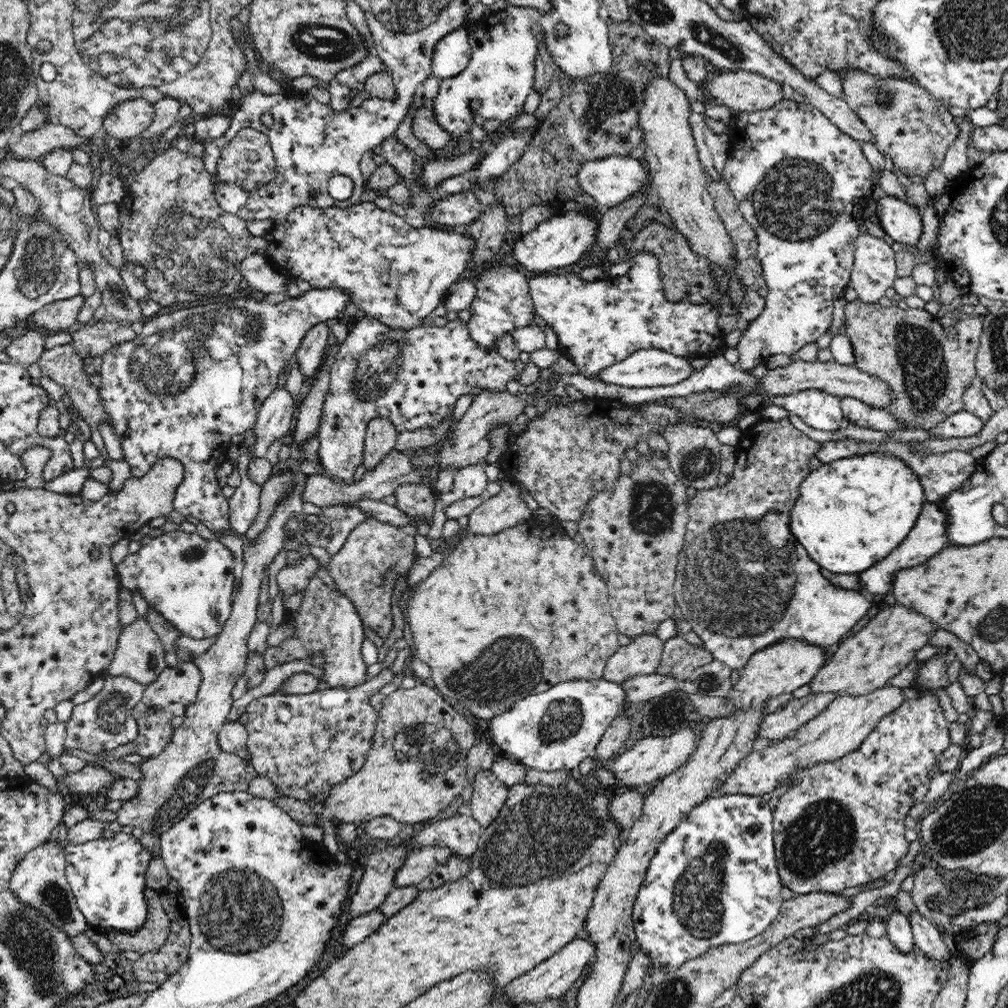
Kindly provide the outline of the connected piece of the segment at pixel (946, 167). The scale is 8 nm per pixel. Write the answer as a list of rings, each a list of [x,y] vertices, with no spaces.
[[[966,125],[959,132],[956,141],[948,148],[941,172],[951,181],[957,180],[961,174],[969,169],[968,149],[972,148],[972,129]]]

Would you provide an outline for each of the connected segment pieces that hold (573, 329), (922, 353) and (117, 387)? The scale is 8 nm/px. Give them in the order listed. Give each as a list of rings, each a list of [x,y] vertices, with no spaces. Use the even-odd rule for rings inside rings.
[[[642,250],[632,254],[631,259],[634,265],[625,276],[609,276],[600,281],[586,282],[576,274],[558,276],[556,273],[551,273],[540,274],[529,280],[535,314],[552,326],[558,337],[560,353],[577,366],[579,374],[597,378],[600,371],[622,362],[633,352],[642,349],[667,350],[686,358],[702,357],[708,360],[715,356],[723,356],[728,347],[725,341],[726,333],[718,326],[718,318],[723,314],[724,306],[728,304],[726,292],[720,291],[718,304],[672,302],[665,297],[658,257]]]
[[[857,298],[847,302],[843,311],[843,330],[853,346],[853,364],[860,371],[880,378],[880,381],[888,385],[888,389],[892,389],[892,402],[882,410],[892,414],[898,425],[928,430],[948,418],[950,414],[964,411],[964,391],[977,384],[975,360],[983,331],[982,317],[970,317],[961,321],[954,319],[957,337],[948,339],[942,322],[924,309],[908,307],[907,310],[901,310],[896,305],[887,308],[878,302],[863,302]]]
[[[333,286],[328,289],[312,289],[299,297],[288,297],[284,302],[270,304],[264,299],[261,301],[255,299],[234,299],[234,300],[216,300],[200,301],[195,307],[185,308],[170,313],[158,314],[146,320],[142,333],[134,340],[117,344],[114,348],[107,350],[103,354],[103,363],[101,367],[102,384],[99,386],[100,396],[106,409],[107,423],[114,429],[114,432],[120,436],[123,448],[123,459],[128,462],[131,470],[131,476],[144,476],[154,466],[156,462],[163,458],[175,458],[179,460],[184,467],[183,478],[180,484],[174,490],[173,505],[176,510],[184,517],[194,516],[198,518],[204,526],[207,526],[218,536],[230,534],[233,530],[230,524],[229,502],[228,498],[222,494],[222,488],[218,485],[215,471],[216,466],[224,459],[225,448],[230,444],[230,438],[234,434],[243,434],[250,432],[256,424],[260,408],[263,402],[278,388],[278,376],[283,372],[283,368],[288,360],[295,354],[295,350],[300,346],[302,339],[307,332],[318,323],[334,323],[340,320],[349,312],[353,304],[351,294],[343,288]]]

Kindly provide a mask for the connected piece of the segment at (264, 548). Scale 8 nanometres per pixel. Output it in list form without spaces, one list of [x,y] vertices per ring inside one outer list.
[[[304,477],[296,483],[289,497],[277,506],[261,537],[255,543],[244,541],[244,570],[239,591],[232,600],[230,617],[219,633],[218,640],[210,646],[210,650],[193,658],[202,676],[196,702],[192,702],[186,708],[183,725],[174,730],[172,741],[164,751],[140,764],[143,779],[137,781],[138,794],[136,798],[123,801],[115,822],[116,828],[141,826],[144,831],[158,832],[161,835],[207,798],[228,791],[248,791],[250,781],[259,775],[245,759],[223,752],[217,744],[217,736],[232,706],[231,690],[237,679],[245,672],[246,658],[249,654],[248,636],[253,632],[252,628],[257,622],[257,607],[265,594],[267,575],[264,574],[264,570],[282,550],[286,522],[298,514],[321,517],[321,508],[302,501],[300,497],[302,492],[304,492]]]

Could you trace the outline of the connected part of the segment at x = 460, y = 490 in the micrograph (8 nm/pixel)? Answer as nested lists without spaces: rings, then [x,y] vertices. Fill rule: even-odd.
[[[483,463],[458,469],[453,474],[453,484],[450,490],[437,493],[437,498],[434,500],[431,530],[426,537],[434,538],[434,540],[443,538],[443,525],[448,520],[446,508],[465,498],[486,495],[489,481]]]

